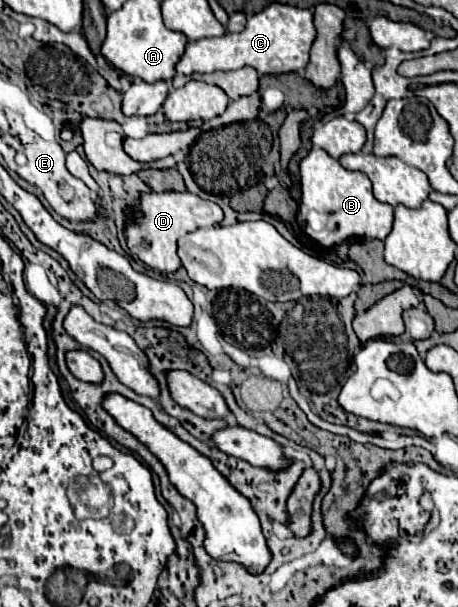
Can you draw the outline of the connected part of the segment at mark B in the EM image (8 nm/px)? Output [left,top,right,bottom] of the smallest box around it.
[297,147,393,247]

